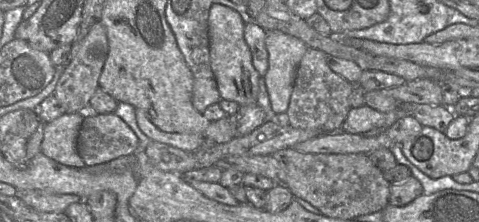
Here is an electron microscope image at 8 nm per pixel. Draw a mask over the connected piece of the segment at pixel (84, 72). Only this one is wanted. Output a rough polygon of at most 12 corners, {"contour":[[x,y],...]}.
{"contour":[[99,20],[54,91],[67,113],[90,105],[108,56]]}

